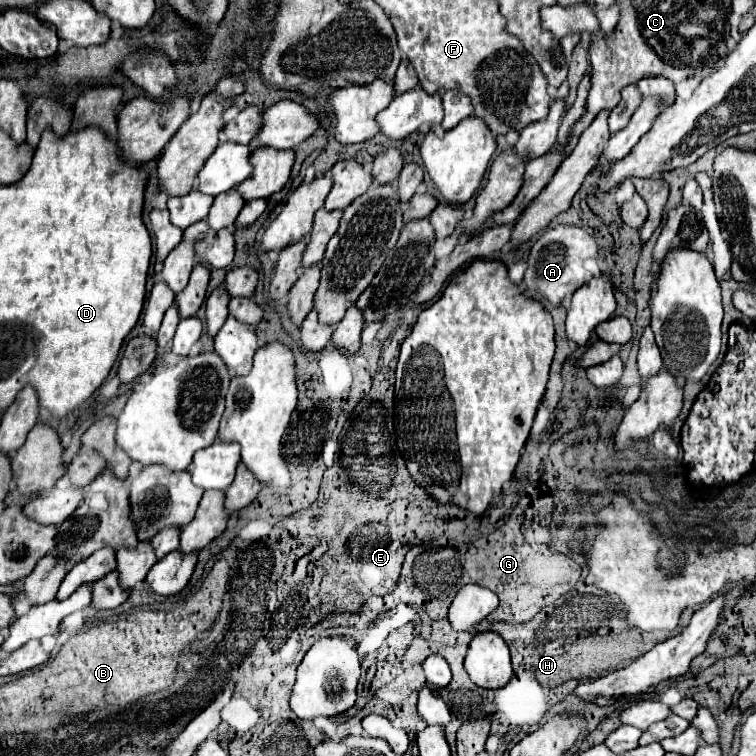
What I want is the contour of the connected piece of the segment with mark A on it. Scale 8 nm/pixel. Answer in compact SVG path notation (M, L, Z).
M557 226L547 230L531 248L529 266L523 278L527 286L527 294L533 298L549 300L551 304L559 304L567 294L573 294L581 284L593 278L591 272L585 270L583 262L589 258L597 258L599 246L595 238L583 230L581 226Z

